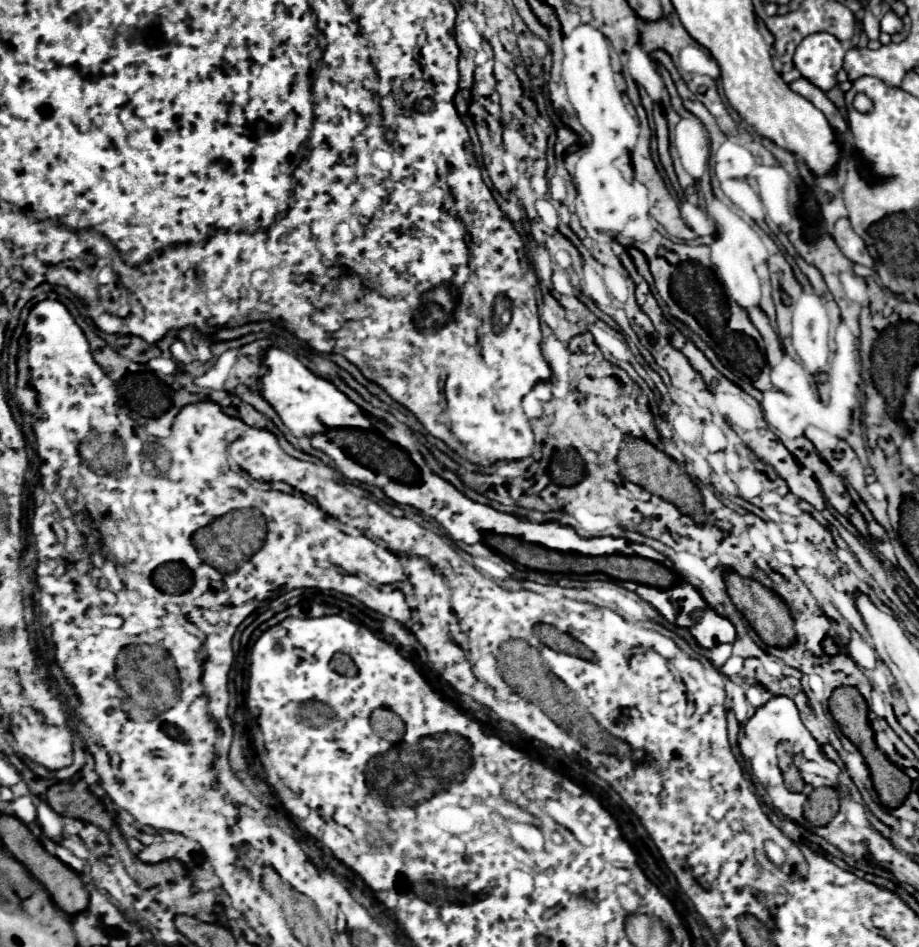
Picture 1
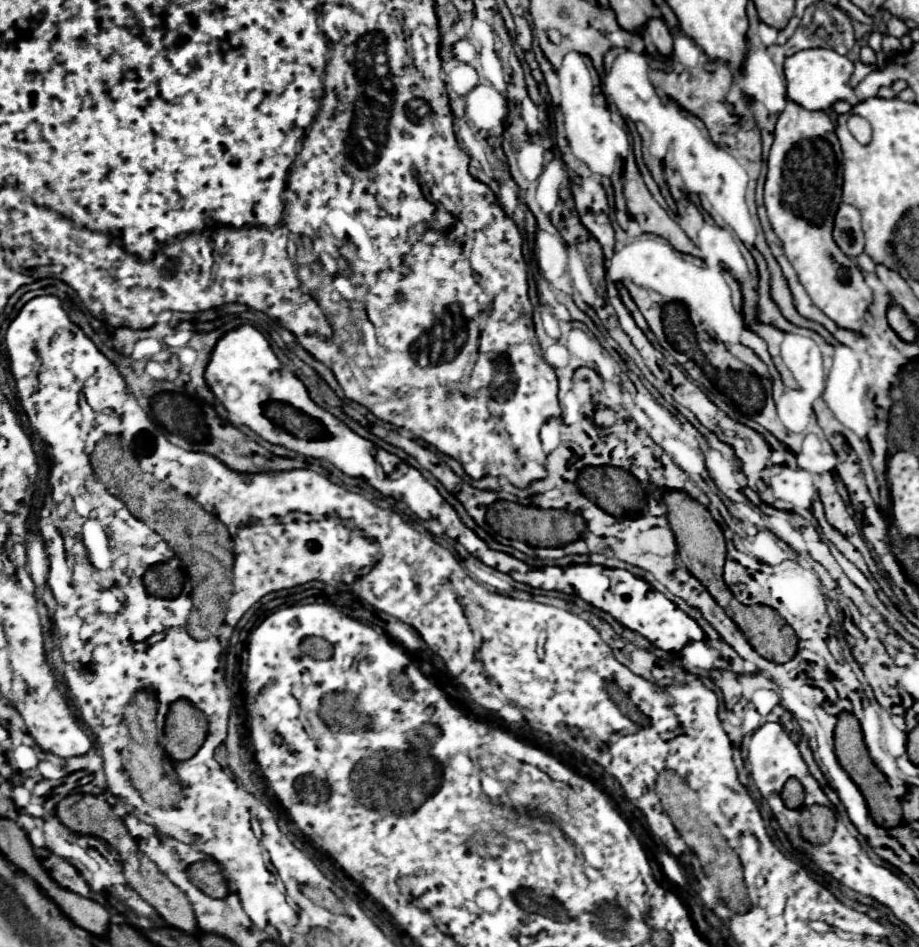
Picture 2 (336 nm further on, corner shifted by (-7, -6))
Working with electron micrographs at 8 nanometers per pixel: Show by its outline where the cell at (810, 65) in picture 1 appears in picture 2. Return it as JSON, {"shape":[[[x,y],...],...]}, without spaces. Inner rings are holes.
{"shape":[[[809,48],[789,56],[785,60],[785,78],[787,78],[787,100],[807,108],[807,110],[827,110],[837,100],[847,100],[851,106],[859,103],[853,88],[849,84],[855,66],[849,58],[837,54],[835,50]]]}

